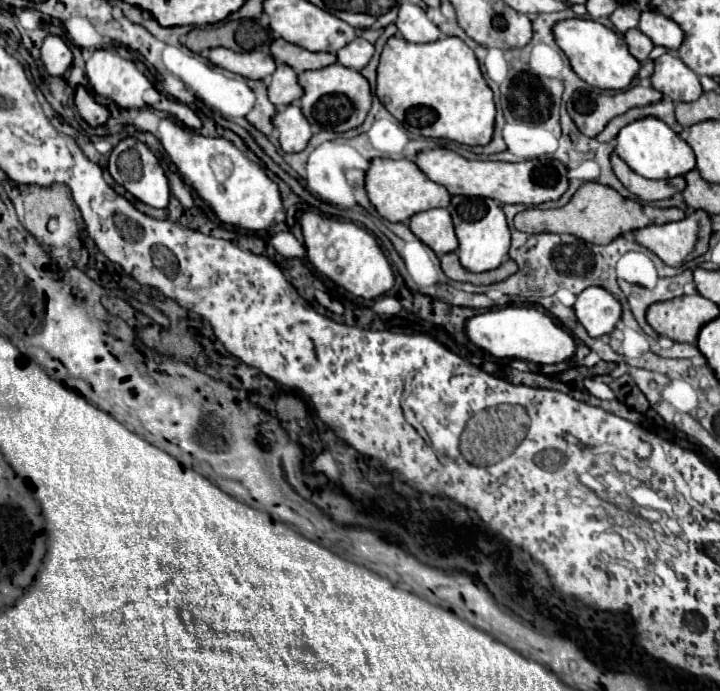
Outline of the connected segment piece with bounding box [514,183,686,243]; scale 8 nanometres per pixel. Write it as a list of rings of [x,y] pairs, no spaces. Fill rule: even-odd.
[[[584,183],[576,195],[570,199],[568,205],[560,209],[526,209],[514,217],[514,227],[522,233],[570,233],[576,235],[588,243],[610,243],[612,239],[620,237],[622,233],[636,231],[642,227],[648,227],[652,223],[670,223],[684,219],[686,213],[682,209],[658,209],[652,205],[642,205],[632,199],[624,199],[618,191],[612,187],[600,185],[600,183]]]

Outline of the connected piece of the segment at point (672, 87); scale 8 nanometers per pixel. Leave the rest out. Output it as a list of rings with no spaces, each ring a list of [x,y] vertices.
[[[672,51],[658,57],[654,65],[652,85],[672,101],[696,101],[702,95],[700,77]]]

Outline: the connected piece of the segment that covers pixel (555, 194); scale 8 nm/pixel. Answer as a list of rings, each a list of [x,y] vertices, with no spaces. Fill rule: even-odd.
[[[432,149],[418,153],[416,165],[432,181],[444,185],[450,195],[490,197],[500,203],[540,205],[544,201],[558,201],[568,191],[568,167],[556,159],[532,159],[520,163],[468,161],[450,149]]]

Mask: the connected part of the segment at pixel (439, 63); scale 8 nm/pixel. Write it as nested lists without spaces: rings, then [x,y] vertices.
[[[398,35],[390,37],[378,65],[376,95],[382,101],[382,105],[414,135],[442,137],[442,139],[450,139],[450,141],[472,145],[472,147],[488,145],[492,139],[494,119],[496,119],[494,93],[488,87],[486,79],[482,77],[474,51],[458,37],[444,37],[424,45],[410,43]]]

